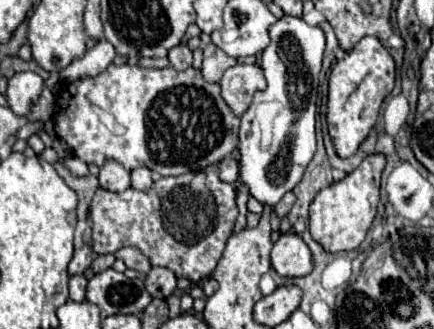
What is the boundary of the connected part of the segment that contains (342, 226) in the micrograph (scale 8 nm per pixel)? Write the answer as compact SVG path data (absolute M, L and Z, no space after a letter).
M380 153L368 155L358 169L354 169L352 173L348 173L342 181L332 183L330 187L326 187L324 191L320 191L316 195L316 199L310 205L310 235L312 239L324 247L324 251L328 253L340 253L340 251L352 251L356 249L374 217L376 217L376 207L378 207L378 189L380 189L380 173L386 165L386 157Z

